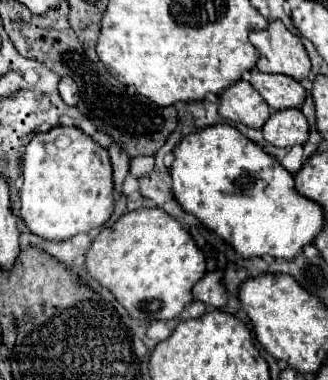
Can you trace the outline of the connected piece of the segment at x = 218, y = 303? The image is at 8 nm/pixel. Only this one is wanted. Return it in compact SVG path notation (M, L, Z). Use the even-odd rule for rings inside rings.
M221 270L205 274L195 286L193 286L193 298L201 300L209 308L223 308L227 304L227 292L225 286L221 284Z

